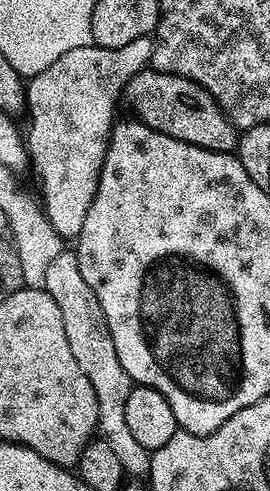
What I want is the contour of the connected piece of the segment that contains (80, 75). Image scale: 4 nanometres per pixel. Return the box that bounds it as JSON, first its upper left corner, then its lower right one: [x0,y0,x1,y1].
[25,35,154,241]

